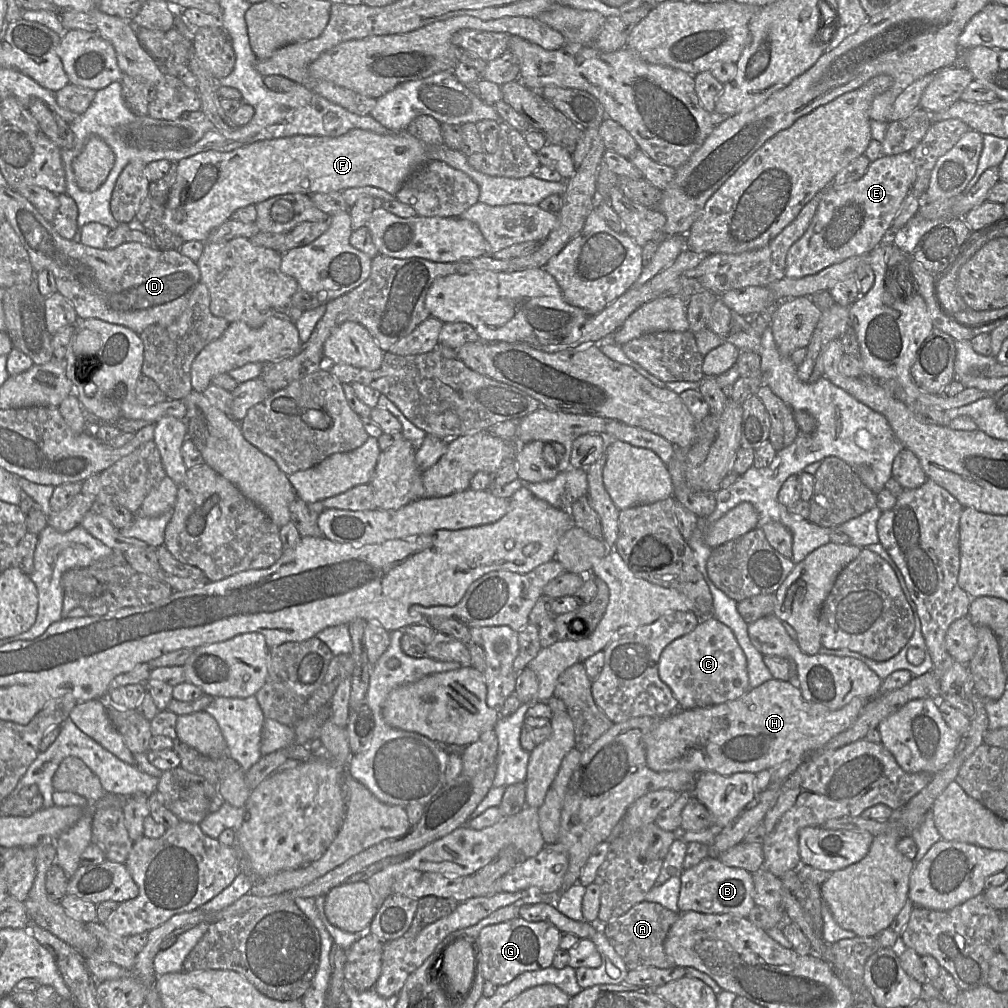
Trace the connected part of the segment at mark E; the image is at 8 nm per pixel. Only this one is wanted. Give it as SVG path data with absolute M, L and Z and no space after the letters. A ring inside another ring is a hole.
M910 152L882 155L872 161L865 174L854 182L830 184L823 192L807 230L789 248L785 277L799 279L849 257L863 255L879 245L890 232L892 222L915 180Z

